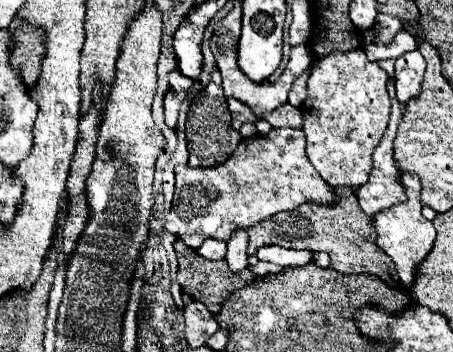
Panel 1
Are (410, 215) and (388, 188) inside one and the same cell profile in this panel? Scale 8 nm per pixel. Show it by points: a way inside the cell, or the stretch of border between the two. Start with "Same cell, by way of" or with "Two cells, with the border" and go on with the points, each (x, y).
Two cells, with the border (373, 222), (378, 212), (405, 200), (403, 186), (398, 180), (398, 167)

